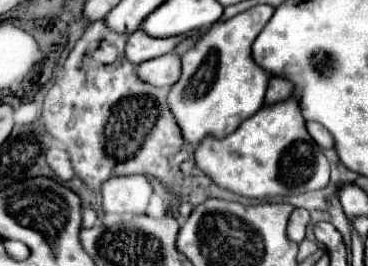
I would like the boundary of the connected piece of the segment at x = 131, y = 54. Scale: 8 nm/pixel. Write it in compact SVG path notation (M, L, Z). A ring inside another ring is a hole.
M137 30L133 34L129 34L127 44L125 44L125 58L131 64L141 64L145 60L169 54L171 48L175 48L175 44L181 40L183 36L175 36L175 38L151 38L145 32Z

